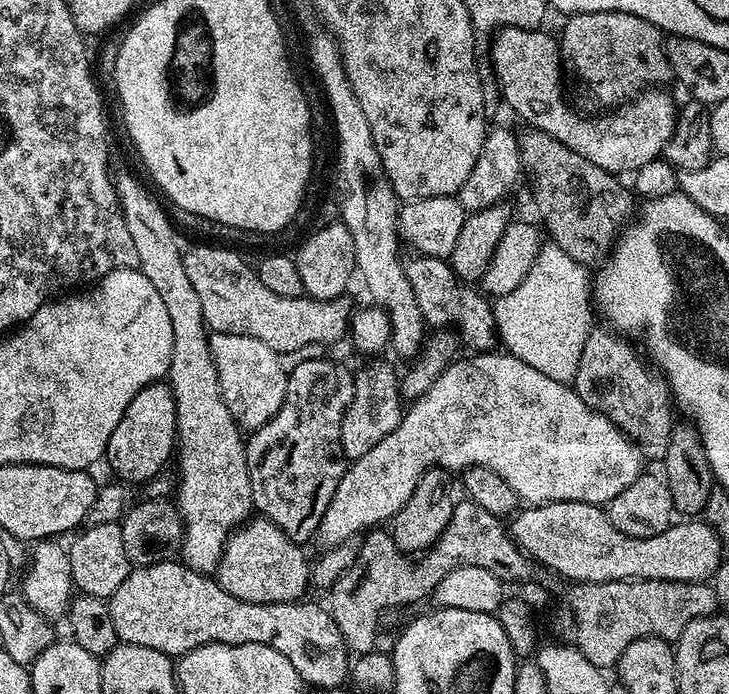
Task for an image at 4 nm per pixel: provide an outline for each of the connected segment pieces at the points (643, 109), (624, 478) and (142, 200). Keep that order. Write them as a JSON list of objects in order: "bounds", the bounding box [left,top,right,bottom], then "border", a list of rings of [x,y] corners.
[{"bounds":[490,27,678,174],"border":[[[502,27],[491,37],[492,50],[490,50],[491,63],[493,70],[496,74],[496,78],[500,82],[501,94],[503,96],[503,103],[509,108],[512,107],[512,112],[520,120],[525,120],[528,123],[527,127],[532,130],[539,130],[550,134],[558,142],[562,142],[562,146],[566,146],[570,150],[574,150],[574,154],[582,154],[582,158],[586,158],[586,162],[594,162],[594,166],[602,166],[602,170],[613,174],[621,174],[620,172],[628,172],[628,174],[634,174],[642,166],[646,166],[646,162],[651,160],[661,159],[665,146],[670,142],[670,138],[674,134],[674,126],[676,125],[676,118],[678,115],[678,104],[672,101],[672,96],[668,90],[649,90],[647,92],[640,93],[639,96],[628,101],[627,104],[621,104],[611,110],[605,111],[604,116],[600,116],[597,120],[587,120],[584,116],[579,116],[574,109],[568,105],[568,100],[564,97],[564,84],[560,81],[560,68],[562,72],[562,57],[560,55],[560,46],[555,35],[547,36],[544,30],[537,29],[518,29],[516,27]]]},{"bounds":[318,350,646,546],"border":[[[500,350],[481,351],[479,354],[468,354],[465,360],[463,358],[453,360],[448,369],[434,382],[434,386],[430,386],[430,390],[426,390],[426,394],[422,394],[417,400],[411,401],[407,405],[406,411],[401,415],[395,430],[386,434],[386,438],[382,438],[382,442],[378,442],[378,446],[374,446],[374,450],[362,454],[362,458],[351,461],[345,467],[342,478],[334,490],[334,498],[330,498],[330,506],[326,506],[326,514],[322,514],[318,540],[321,540],[324,546],[343,545],[348,542],[344,540],[350,539],[351,536],[358,535],[357,537],[359,537],[365,530],[372,530],[383,525],[380,524],[383,520],[385,522],[391,521],[406,506],[406,502],[414,494],[419,480],[431,468],[445,469],[449,473],[456,474],[467,468],[488,467],[495,474],[504,478],[516,491],[519,499],[528,506],[562,502],[563,500],[606,506],[611,500],[618,498],[618,494],[622,494],[622,490],[626,490],[626,486],[630,486],[630,482],[634,482],[642,475],[645,471],[644,463],[646,463],[644,453],[617,424],[610,422],[610,418],[606,418],[602,413],[588,408],[586,402],[582,402],[582,398],[578,398],[575,387],[548,378],[541,371],[534,370],[533,366],[528,366],[526,362],[520,361],[516,356],[498,351]]]},{"bounds":[114,172,253,573],"border":[[[116,172],[114,176],[116,195],[120,197],[120,209],[126,218],[126,230],[130,230],[130,239],[138,250],[138,271],[150,278],[154,290],[166,306],[166,314],[170,314],[170,322],[174,326],[174,350],[170,358],[166,383],[174,394],[176,407],[176,448],[178,460],[180,456],[180,476],[178,487],[174,492],[174,504],[180,514],[184,527],[184,537],[178,549],[178,556],[196,572],[215,573],[218,562],[224,553],[224,543],[228,537],[253,515],[252,491],[250,490],[250,474],[246,466],[244,446],[245,437],[236,419],[226,410],[226,402],[222,398],[222,390],[218,382],[218,370],[214,366],[214,358],[208,345],[209,329],[204,323],[202,302],[198,302],[198,293],[190,283],[186,274],[182,247],[176,237],[176,228],[164,208],[131,176],[128,172]]]}]

